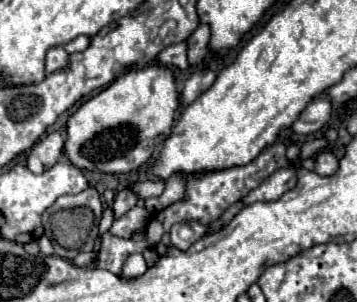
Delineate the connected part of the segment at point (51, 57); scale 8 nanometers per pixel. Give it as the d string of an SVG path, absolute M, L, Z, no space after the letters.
M52 47L52 49L46 53L46 73L64 69L66 63L68 63L68 53L66 53L62 47Z

